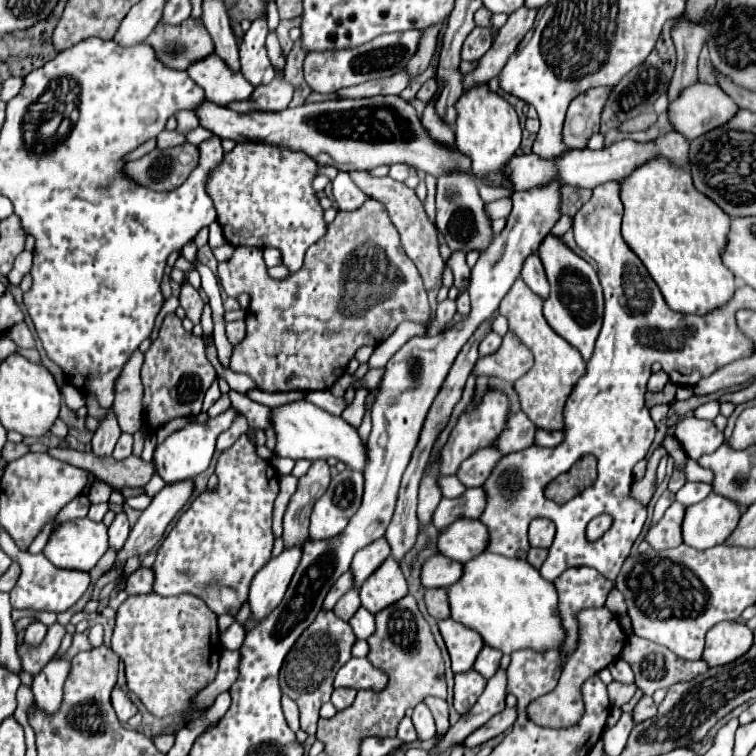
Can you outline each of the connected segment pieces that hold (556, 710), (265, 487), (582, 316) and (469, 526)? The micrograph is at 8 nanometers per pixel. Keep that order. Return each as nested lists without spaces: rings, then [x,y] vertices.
[[[593,607],[593,609],[579,611],[577,623],[579,623],[577,649],[567,657],[563,665],[557,691],[543,695],[541,699],[535,699],[531,703],[531,719],[535,723],[541,723],[543,727],[569,727],[577,723],[577,719],[581,719],[581,711],[583,711],[581,683],[585,683],[585,679],[589,679],[591,675],[597,675],[601,669],[611,665],[619,657],[621,647],[627,639],[627,635],[621,631],[617,623],[617,617],[607,607]]]
[[[239,437],[239,441],[221,453],[215,469],[219,477],[219,485],[215,493],[201,493],[191,507],[179,517],[167,539],[157,551],[157,561],[153,565],[155,571],[155,587],[153,591],[163,597],[191,593],[201,599],[213,609],[217,615],[231,615],[235,617],[241,605],[249,597],[249,585],[255,573],[271,559],[273,549],[273,531],[271,531],[271,513],[273,501],[279,493],[279,479],[277,471],[271,467],[269,461],[257,457],[255,447],[247,441],[247,437]]]
[[[547,235],[539,247],[539,257],[543,261],[547,279],[551,283],[551,295],[543,305],[543,315],[547,323],[559,333],[565,341],[577,347],[585,361],[591,359],[595,339],[603,321],[603,291],[599,285],[597,271],[581,257],[577,257],[565,243],[553,235]]]
[[[457,519],[457,523],[451,523],[449,527],[439,531],[437,549],[441,555],[465,563],[475,555],[483,553],[485,539],[487,539],[487,531],[481,521]]]

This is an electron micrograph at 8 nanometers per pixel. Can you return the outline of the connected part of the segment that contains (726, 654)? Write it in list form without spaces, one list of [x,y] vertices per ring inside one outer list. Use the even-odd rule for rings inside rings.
[[[723,621],[707,633],[707,645],[701,659],[709,667],[725,665],[741,657],[741,653],[745,653],[745,649],[749,649],[751,645],[753,637],[747,625],[737,621]]]

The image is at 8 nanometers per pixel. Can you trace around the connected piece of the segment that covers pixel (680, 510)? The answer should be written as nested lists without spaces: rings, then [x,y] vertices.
[[[673,503],[663,519],[655,525],[651,525],[651,529],[647,531],[647,541],[653,549],[661,551],[661,549],[671,549],[671,547],[679,547],[683,543],[681,539],[681,523],[683,523],[683,515],[685,515],[685,507],[681,503]]]

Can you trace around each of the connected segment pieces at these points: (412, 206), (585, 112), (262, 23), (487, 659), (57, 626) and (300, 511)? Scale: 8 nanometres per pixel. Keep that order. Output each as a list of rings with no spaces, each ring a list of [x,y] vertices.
[[[353,171],[351,177],[355,179],[357,187],[359,187],[365,195],[381,201],[381,203],[385,205],[385,209],[389,211],[389,217],[391,217],[393,225],[395,225],[397,231],[399,231],[401,245],[403,245],[407,257],[409,257],[409,259],[415,263],[415,267],[419,269],[425,289],[427,289],[427,291],[439,289],[439,287],[441,287],[441,275],[443,275],[445,263],[443,263],[443,259],[441,259],[441,255],[439,255],[439,243],[437,243],[435,227],[433,227],[433,223],[429,221],[429,217],[427,217],[427,213],[425,213],[425,209],[423,209],[423,203],[419,201],[419,197],[415,195],[415,191],[409,189],[409,187],[405,187],[403,183],[391,179],[391,177],[373,179],[373,177],[369,177],[365,171]]]
[[[595,87],[571,101],[563,127],[563,139],[569,147],[585,149],[587,139],[599,131],[601,107],[605,107],[609,91],[607,87]]]
[[[261,17],[251,23],[251,29],[245,33],[245,39],[239,47],[241,71],[253,87],[257,87],[259,83],[269,83],[269,79],[273,79],[273,67],[265,49],[267,33],[267,21]]]
[[[485,645],[485,647],[481,649],[481,653],[477,655],[477,661],[475,661],[473,669],[475,669],[477,673],[481,673],[485,679],[489,679],[489,677],[495,675],[495,671],[497,671],[497,667],[499,667],[499,663],[501,663],[501,657],[503,657],[501,651],[497,651],[495,647]]]
[[[53,623],[53,625],[49,625],[47,635],[45,635],[45,639],[39,645],[29,647],[29,645],[25,645],[21,641],[17,645],[17,653],[19,653],[23,669],[27,673],[31,673],[31,675],[35,675],[37,671],[41,671],[41,667],[45,667],[45,663],[57,653],[63,635],[65,635],[65,627],[61,623]]]
[[[317,459],[311,463],[309,471],[299,477],[297,491],[293,493],[289,507],[283,517],[283,541],[285,547],[293,547],[293,543],[303,543],[309,537],[309,515],[321,493],[329,487],[329,465],[325,459]]]

